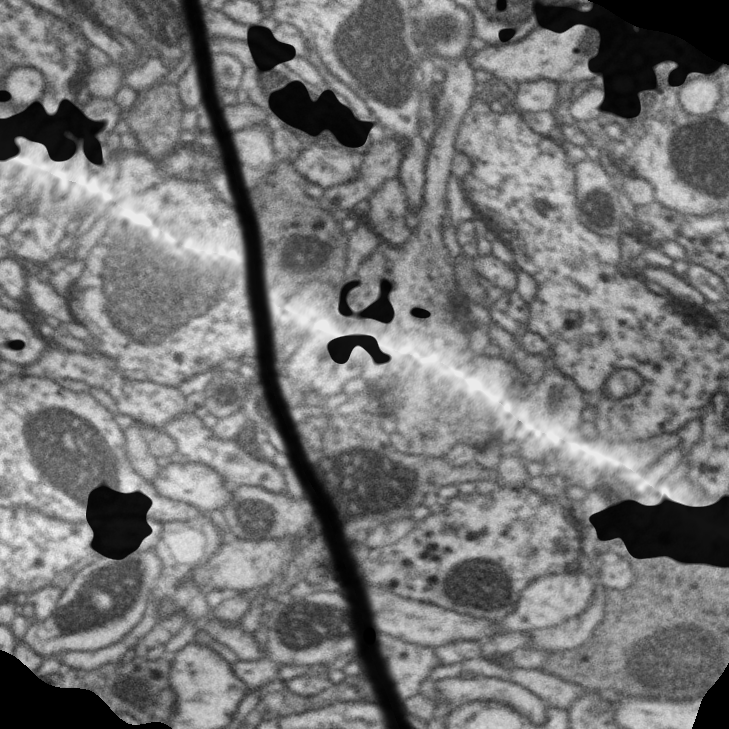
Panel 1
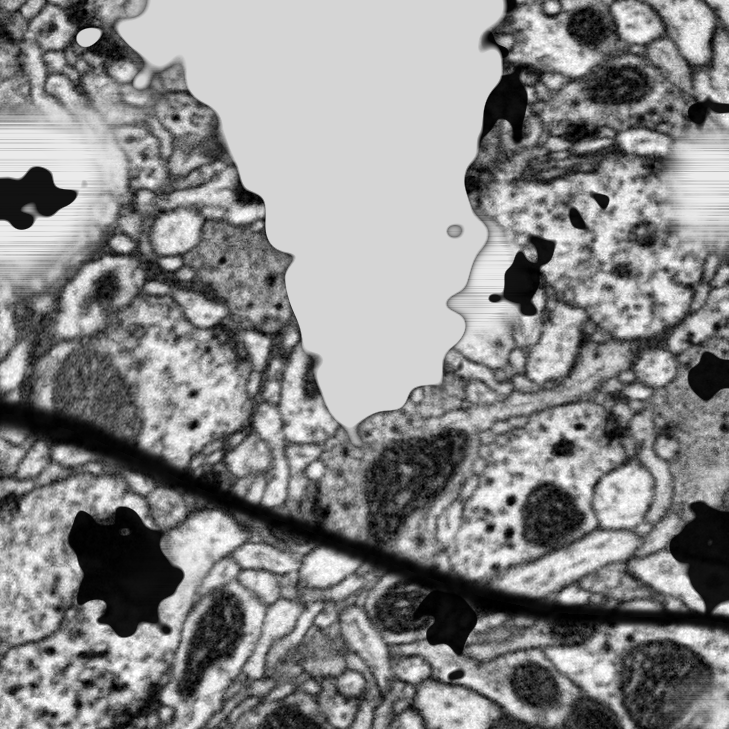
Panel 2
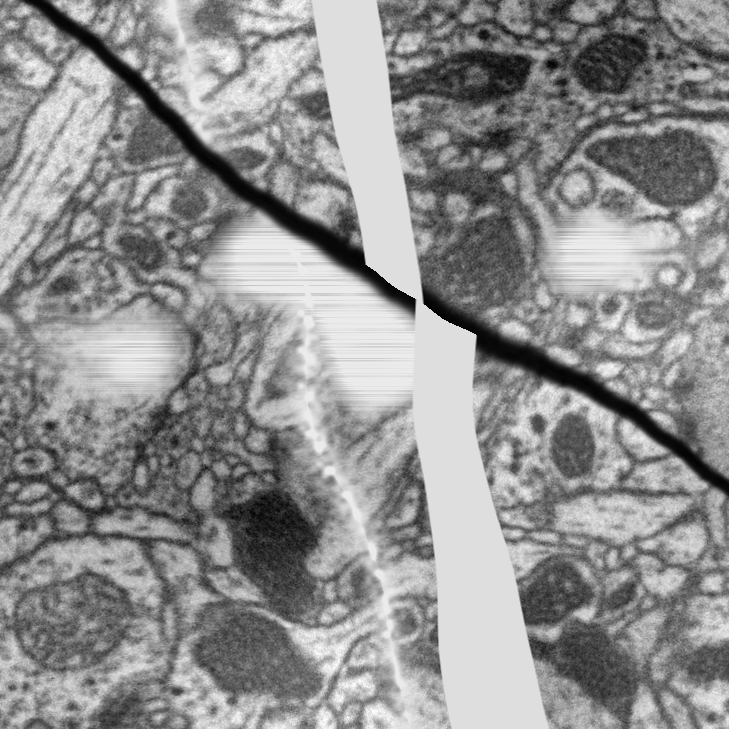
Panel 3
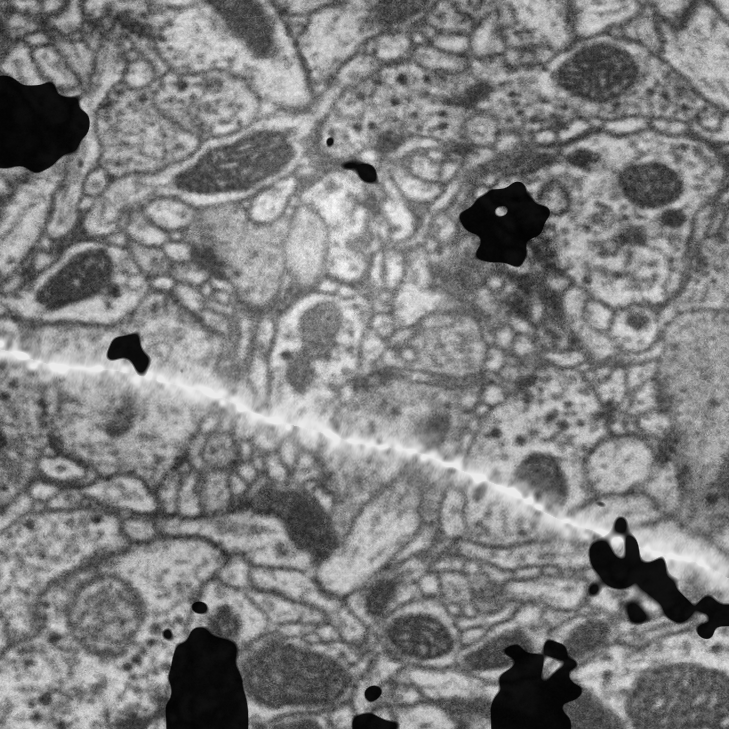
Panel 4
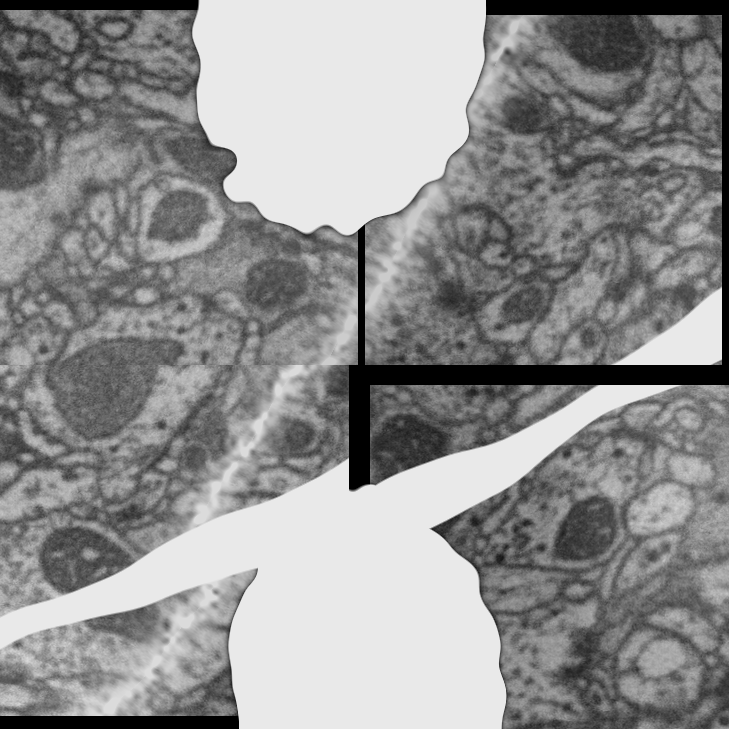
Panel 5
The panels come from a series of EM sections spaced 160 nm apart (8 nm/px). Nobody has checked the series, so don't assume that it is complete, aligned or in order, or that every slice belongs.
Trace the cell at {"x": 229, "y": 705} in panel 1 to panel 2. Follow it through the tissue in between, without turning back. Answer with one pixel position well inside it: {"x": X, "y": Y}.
{"x": 342, "y": 712}

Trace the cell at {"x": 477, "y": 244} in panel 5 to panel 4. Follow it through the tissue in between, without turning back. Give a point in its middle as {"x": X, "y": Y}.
{"x": 413, "y": 189}

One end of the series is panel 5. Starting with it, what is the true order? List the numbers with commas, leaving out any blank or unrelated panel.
5, 1, 2, 4, 3

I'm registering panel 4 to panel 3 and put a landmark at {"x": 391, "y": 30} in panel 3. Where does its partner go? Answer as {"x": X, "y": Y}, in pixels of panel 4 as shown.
{"x": 363, "y": 34}

